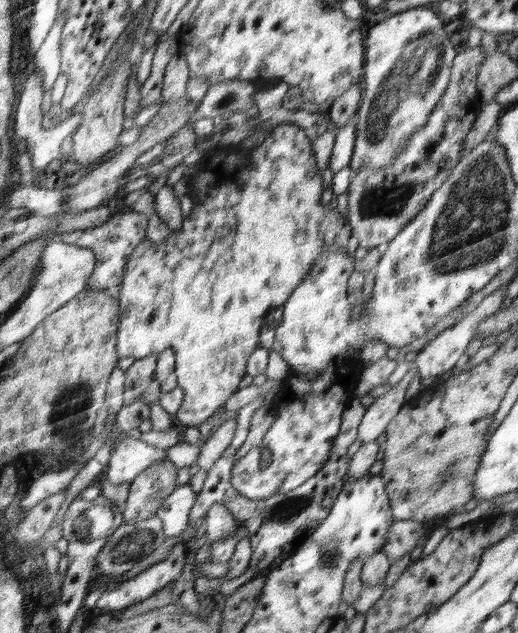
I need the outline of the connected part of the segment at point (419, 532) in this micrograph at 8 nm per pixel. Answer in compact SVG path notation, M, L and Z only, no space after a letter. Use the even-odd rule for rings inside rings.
M393 520L388 529L387 543L383 551L387 558L393 562L411 551L420 543L420 539L426 535L426 527L423 522L407 520Z

